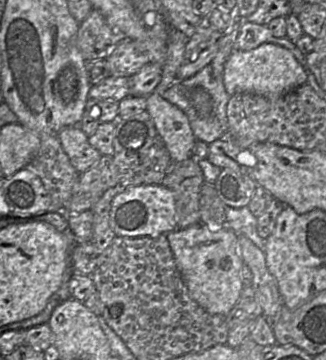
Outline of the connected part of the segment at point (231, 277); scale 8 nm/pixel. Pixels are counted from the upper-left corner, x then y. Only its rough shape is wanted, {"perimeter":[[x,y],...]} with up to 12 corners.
{"perimeter":[[228,227],[167,233],[190,298],[227,315],[243,260]]}

